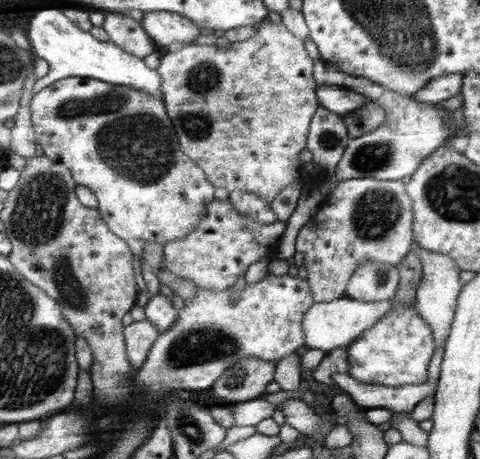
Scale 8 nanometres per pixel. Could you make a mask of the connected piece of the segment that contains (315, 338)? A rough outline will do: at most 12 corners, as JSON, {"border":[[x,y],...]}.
{"border":[[393,298],[314,303],[306,346],[347,348],[392,309]]}

